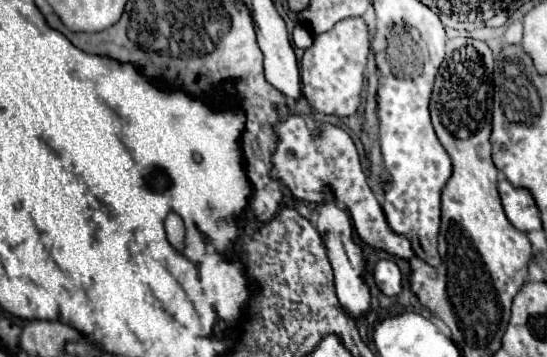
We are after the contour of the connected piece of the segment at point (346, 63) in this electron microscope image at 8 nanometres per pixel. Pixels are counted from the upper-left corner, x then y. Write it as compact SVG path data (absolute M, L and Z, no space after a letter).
M363 16L343 18L329 32L317 34L311 48L305 50L301 60L301 92L307 102L321 114L351 116L361 104L365 86L365 66L369 56L369 34Z

